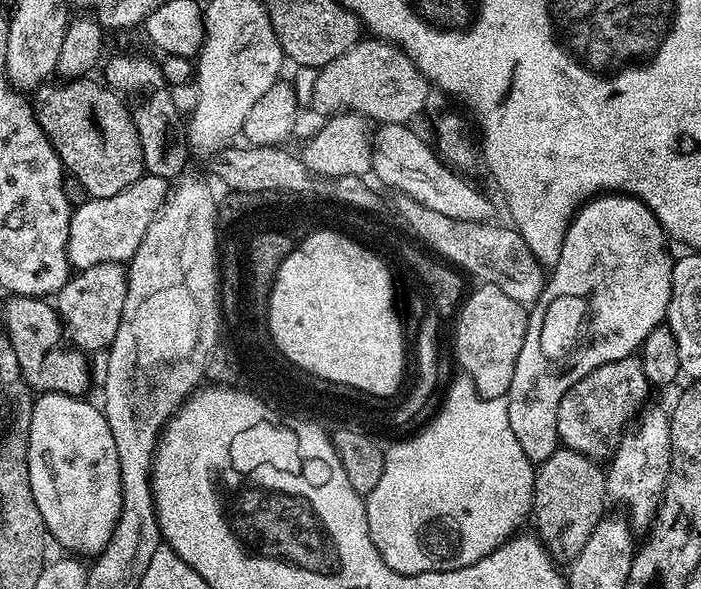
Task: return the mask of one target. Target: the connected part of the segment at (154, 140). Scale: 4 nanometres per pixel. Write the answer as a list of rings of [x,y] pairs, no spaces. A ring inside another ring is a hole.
[[[114,56],[103,65],[105,83],[113,91],[123,92],[122,90],[144,90],[154,89],[144,100],[144,102],[133,111],[133,120],[138,130],[139,142],[143,148],[143,162],[145,171],[154,177],[160,177],[165,182],[171,178],[177,179],[184,171],[186,160],[183,154],[170,146],[174,138],[172,131],[175,130],[178,122],[178,110],[176,102],[166,87],[161,65],[144,56]],[[160,87],[164,88],[160,88]]]

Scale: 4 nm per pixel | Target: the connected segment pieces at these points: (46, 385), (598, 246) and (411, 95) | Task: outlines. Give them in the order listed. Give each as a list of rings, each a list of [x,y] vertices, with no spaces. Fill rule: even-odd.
[[[12,296],[4,304],[4,323],[2,328],[8,334],[9,342],[17,355],[17,364],[20,367],[20,375],[27,387],[33,393],[43,394],[53,392],[54,394],[66,394],[67,396],[85,395],[92,376],[88,373],[89,357],[85,353],[66,346],[66,333],[64,325],[60,322],[60,313],[47,299],[33,298],[30,296]]]
[[[601,193],[585,201],[577,209],[571,222],[568,224],[566,236],[563,238],[562,251],[555,267],[551,269],[549,278],[545,283],[542,295],[531,307],[528,315],[526,337],[523,338],[522,349],[519,350],[518,361],[515,362],[514,375],[511,379],[510,390],[505,401],[505,419],[510,422],[511,434],[519,442],[520,452],[524,453],[531,465],[538,466],[546,458],[556,452],[559,443],[557,434],[558,406],[562,398],[582,378],[588,376],[593,370],[606,364],[615,364],[620,360],[628,360],[643,344],[647,334],[667,319],[669,302],[672,297],[672,266],[673,257],[670,258],[666,248],[666,233],[657,220],[657,216],[640,200],[627,196],[624,193]]]
[[[362,38],[354,46],[350,46],[350,50],[346,50],[346,54],[338,54],[338,58],[334,58],[334,62],[330,62],[325,68],[319,69],[315,73],[316,81],[312,84],[312,108],[320,115],[320,118],[335,116],[338,112],[357,112],[359,116],[365,116],[370,122],[381,124],[408,124],[412,119],[423,110],[428,104],[428,92],[430,93],[430,85],[424,75],[417,70],[414,62],[406,55],[397,44],[389,44],[387,40],[379,38]]]

